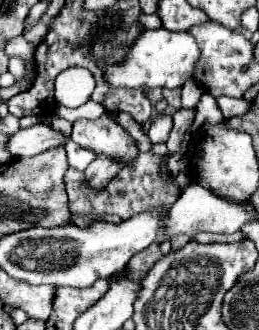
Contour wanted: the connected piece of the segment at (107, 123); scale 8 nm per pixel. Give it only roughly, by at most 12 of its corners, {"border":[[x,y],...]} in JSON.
{"border":[[110,114],[76,120],[70,136],[124,164],[138,156],[132,136]]}

